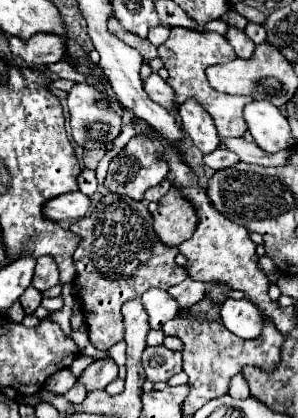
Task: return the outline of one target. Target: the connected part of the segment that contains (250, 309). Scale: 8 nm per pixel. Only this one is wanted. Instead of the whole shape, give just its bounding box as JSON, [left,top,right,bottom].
[220,299,262,339]

